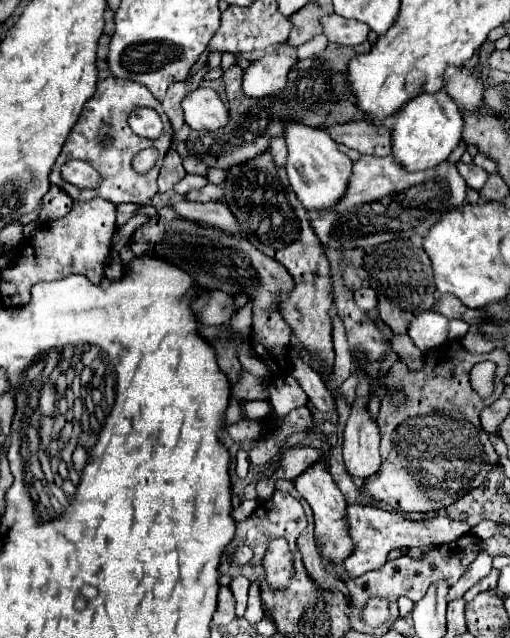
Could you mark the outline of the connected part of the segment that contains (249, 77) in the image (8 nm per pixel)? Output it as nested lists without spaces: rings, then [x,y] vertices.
[[[282,44],[276,52],[266,54],[258,60],[252,60],[250,66],[242,74],[242,92],[250,98],[278,98],[282,94],[282,88],[288,80],[288,70],[296,64],[296,48],[290,44]]]

